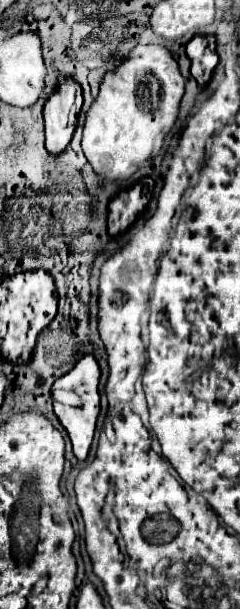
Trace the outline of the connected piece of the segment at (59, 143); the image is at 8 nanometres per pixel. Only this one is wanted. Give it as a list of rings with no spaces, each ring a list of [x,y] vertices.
[[[60,78],[58,88],[44,104],[46,148],[50,154],[60,154],[70,144],[80,108],[82,88],[72,78]]]

